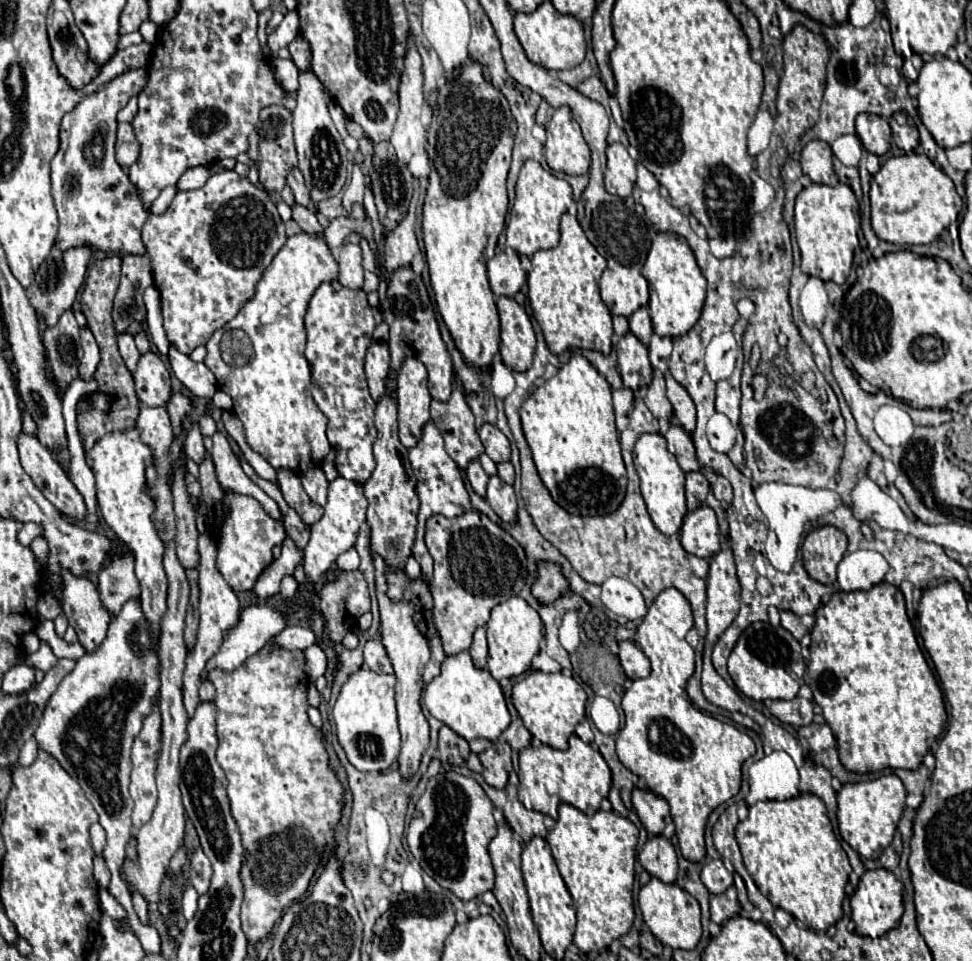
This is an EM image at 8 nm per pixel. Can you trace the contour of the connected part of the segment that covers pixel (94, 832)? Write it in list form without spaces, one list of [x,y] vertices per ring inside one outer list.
[[[93,823],[93,825],[91,825],[91,843],[93,843],[95,853],[101,853],[101,851],[103,851],[105,839],[107,839],[105,829],[103,829],[99,823]]]

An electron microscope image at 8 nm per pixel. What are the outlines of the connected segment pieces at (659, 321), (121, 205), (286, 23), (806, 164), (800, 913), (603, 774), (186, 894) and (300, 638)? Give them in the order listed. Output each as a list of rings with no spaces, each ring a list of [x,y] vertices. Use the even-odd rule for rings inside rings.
[[[659,233],[651,243],[651,251],[641,271],[649,283],[649,315],[653,331],[659,337],[679,337],[687,333],[699,321],[707,293],[707,281],[697,267],[687,241],[675,233]]]
[[[131,69],[103,91],[85,97],[61,123],[61,145],[51,161],[51,191],[59,211],[59,235],[55,245],[59,249],[91,247],[97,251],[113,251],[124,254],[143,253],[141,229],[149,217],[139,191],[131,185],[127,173],[115,161],[115,129],[117,111],[147,85],[145,69]],[[101,137],[101,145],[95,141]]]
[[[287,11],[283,23],[277,29],[273,29],[273,33],[269,33],[269,37],[267,37],[267,45],[271,49],[271,59],[277,59],[279,49],[287,47],[297,35],[299,35],[299,15],[297,15],[297,11]]]
[[[809,141],[801,151],[803,173],[815,183],[831,183],[833,179],[833,153],[825,141]]]
[[[801,793],[799,797],[785,801],[759,801],[749,807],[749,817],[741,821],[735,829],[735,837],[743,855],[743,863],[753,877],[759,891],[775,905],[791,913],[809,929],[825,931],[829,925],[835,925],[843,915],[843,897],[845,883],[851,873],[847,853],[837,841],[827,809],[819,797],[813,793]]]
[[[577,735],[569,739],[567,751],[557,751],[549,745],[531,745],[519,755],[519,801],[533,811],[557,819],[561,803],[569,803],[591,815],[601,809],[601,801],[611,791],[611,769],[593,745],[583,743]]]
[[[187,885],[185,891],[183,891],[183,907],[181,907],[185,919],[191,919],[195,915],[195,911],[197,911],[197,899],[199,899],[199,895],[195,893],[195,889],[191,885]]]
[[[293,625],[293,627],[285,627],[281,633],[277,633],[275,641],[285,649],[301,649],[303,651],[303,649],[315,645],[315,635],[307,627]]]

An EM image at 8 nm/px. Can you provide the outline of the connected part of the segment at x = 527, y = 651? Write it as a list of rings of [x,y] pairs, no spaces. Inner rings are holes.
[[[519,595],[507,599],[491,611],[491,619],[487,623],[487,641],[489,641],[489,661],[487,669],[499,681],[503,677],[517,677],[529,671],[533,657],[539,653],[539,645],[543,641],[543,621],[539,613]]]

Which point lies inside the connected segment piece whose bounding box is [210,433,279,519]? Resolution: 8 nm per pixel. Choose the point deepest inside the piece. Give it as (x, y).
(230, 475)

